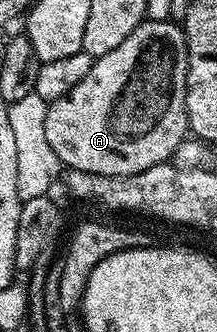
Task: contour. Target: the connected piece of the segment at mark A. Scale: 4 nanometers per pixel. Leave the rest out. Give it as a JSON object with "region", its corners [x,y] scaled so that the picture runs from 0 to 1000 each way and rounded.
{"region":[[[673,57],[654,63],[641,81],[622,81],[622,93],[604,93],[604,105],[585,105],[585,117],[567,117],[567,130],[548,130],[548,142],[530,142],[530,154],[493,154],[493,166],[442,175],[419,214],[401,214],[401,229],[373,247],[346,250],[346,262],[327,262],[327,274],[309,274],[309,286],[290,286],[290,298],[221,307],[217,431],[235,431],[235,455],[253,455],[253,467],[281,482],[286,500],[359,521],[424,521],[433,533],[571,539],[641,527],[719,497],[765,494],[793,476],[811,449],[862,422],[862,404],[871,401],[871,349],[862,346],[862,310],[853,307],[866,211],[871,145],[853,127],[848,84],[793,60],[696,63]]]}

